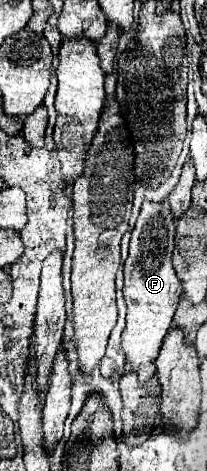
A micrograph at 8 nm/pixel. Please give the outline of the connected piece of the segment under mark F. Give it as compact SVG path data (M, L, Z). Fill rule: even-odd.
M145 201L137 217L135 229L131 231L129 257L125 259L123 265L125 267L123 297L127 303L127 325L121 335L121 351L131 369L137 371L137 377L141 381L149 381L155 375L155 359L159 355L163 337L169 331L173 313L183 293L181 281L177 279L171 265L171 253L175 247L173 237L175 237L175 221L169 211L169 203Z

